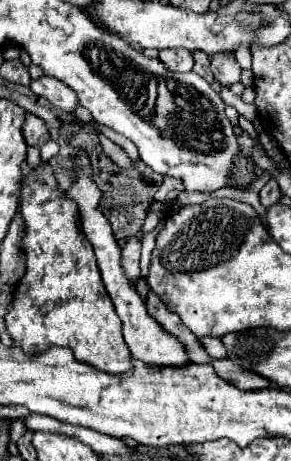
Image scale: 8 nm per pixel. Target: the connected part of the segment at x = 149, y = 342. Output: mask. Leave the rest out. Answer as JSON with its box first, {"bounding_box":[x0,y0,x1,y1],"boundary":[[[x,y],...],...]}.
{"bounding_box":[65,150,191,368],"boundary":[[[83,150],[75,152],[73,160],[75,160],[75,180],[73,180],[71,188],[65,192],[65,196],[69,200],[75,200],[77,206],[79,206],[83,234],[89,240],[89,244],[93,246],[93,250],[95,250],[97,266],[101,270],[101,278],[103,278],[105,290],[109,292],[109,296],[111,296],[111,300],[115,304],[117,316],[123,322],[123,336],[125,336],[125,342],[127,342],[127,346],[131,350],[131,356],[137,358],[137,360],[141,360],[141,362],[155,364],[155,366],[175,366],[175,368],[181,368],[181,366],[191,364],[191,360],[187,358],[187,350],[183,348],[183,344],[179,344],[179,340],[175,340],[175,336],[163,332],[159,328],[159,324],[155,324],[155,318],[149,316],[149,312],[145,308],[145,302],[141,300],[137,288],[127,278],[127,274],[125,274],[125,270],[121,266],[121,248],[119,248],[119,244],[117,244],[117,240],[113,236],[113,228],[111,228],[109,220],[99,210],[99,200],[101,200],[103,192],[93,182],[93,168],[89,164],[87,152],[83,152]]]}

